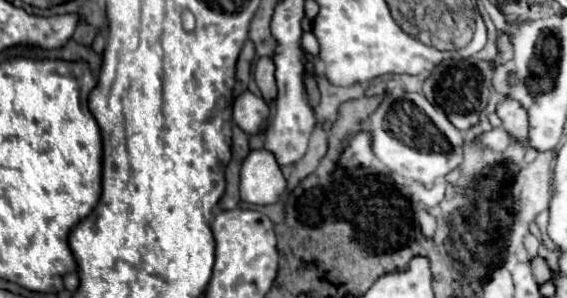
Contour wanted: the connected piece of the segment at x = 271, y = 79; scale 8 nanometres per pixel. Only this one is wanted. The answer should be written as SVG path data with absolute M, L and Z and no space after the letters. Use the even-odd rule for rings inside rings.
M260 57L256 63L256 69L254 69L256 85L262 91L262 97L268 105L272 101L276 101L276 75L274 75L274 71L276 71L276 67L270 57Z

